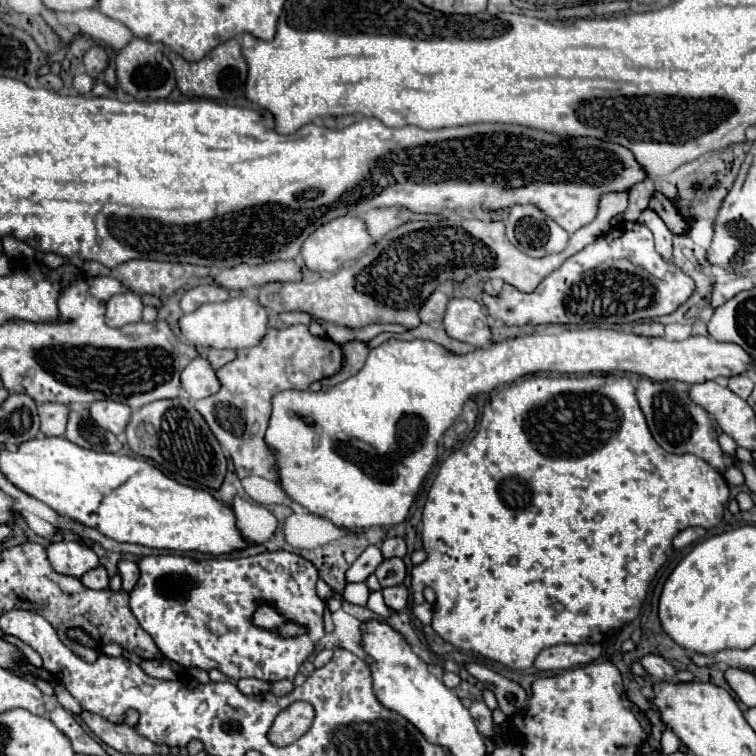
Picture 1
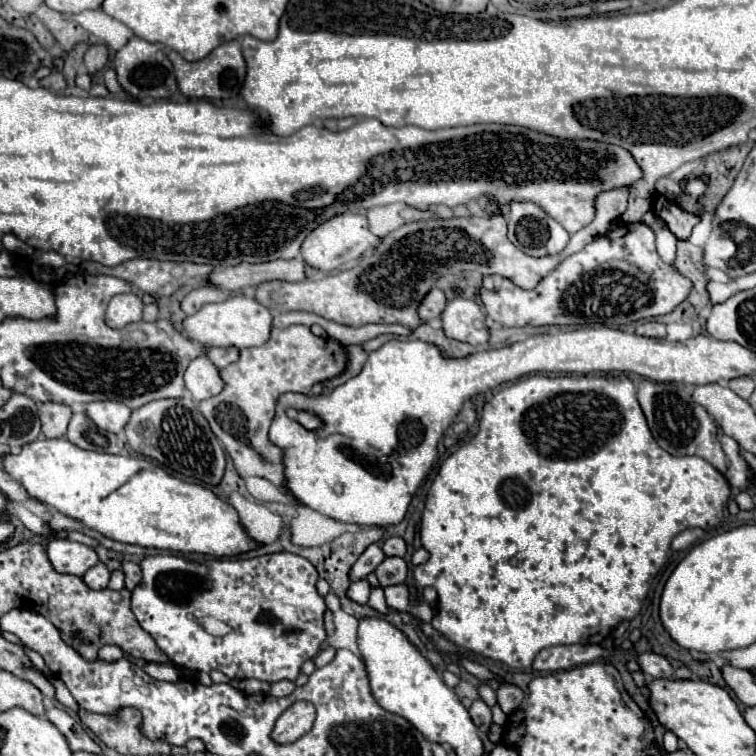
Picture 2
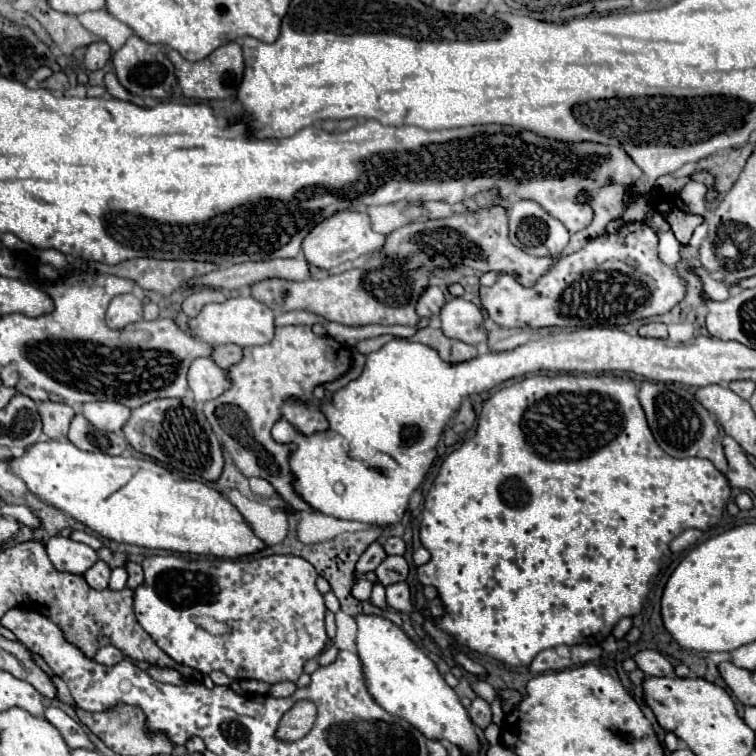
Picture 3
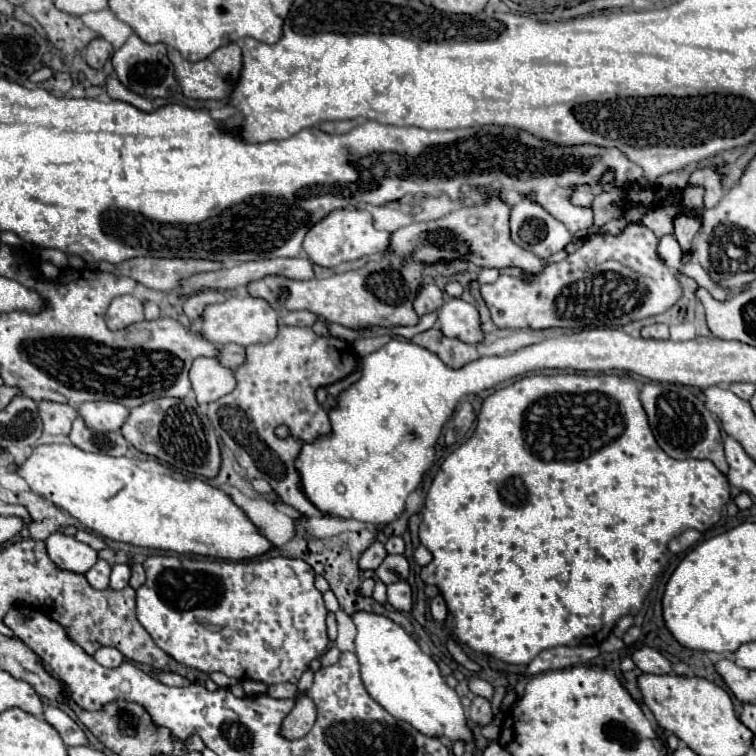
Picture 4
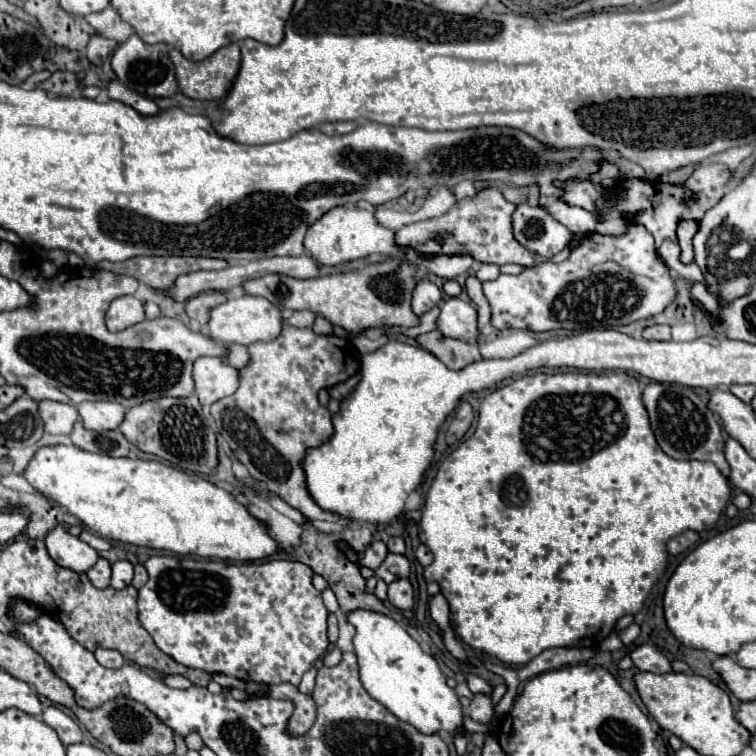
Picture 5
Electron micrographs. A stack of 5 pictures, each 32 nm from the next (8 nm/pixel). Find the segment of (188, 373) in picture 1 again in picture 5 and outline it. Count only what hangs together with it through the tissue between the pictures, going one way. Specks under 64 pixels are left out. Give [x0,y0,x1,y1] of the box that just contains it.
[192,358,238,404]

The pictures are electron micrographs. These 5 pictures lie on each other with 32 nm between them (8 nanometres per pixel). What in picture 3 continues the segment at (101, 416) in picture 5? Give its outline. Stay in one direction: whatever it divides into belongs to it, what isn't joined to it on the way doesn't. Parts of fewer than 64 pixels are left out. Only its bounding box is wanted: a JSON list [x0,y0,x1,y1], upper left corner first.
[82,402,130,432]

